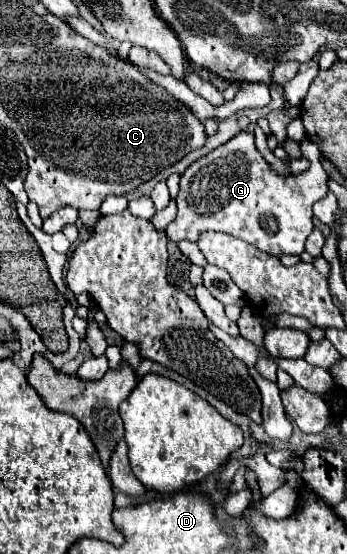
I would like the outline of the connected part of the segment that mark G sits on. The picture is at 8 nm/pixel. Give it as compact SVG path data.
M240 131L224 145L210 151L206 157L192 163L180 177L180 191L176 197L178 215L166 229L168 239L174 243L178 243L182 239L196 243L200 233L204 233L204 231L222 231L222 233L234 235L234 237L258 247L264 253L272 253L276 257L284 255L284 253L286 255L300 255L304 251L306 237L314 229L312 205L316 201L324 199L328 193L328 177L320 165L321 153L317 145L304 139L300 142L300 146L302 156L310 161L310 169L304 173L296 173L296 175L276 173L272 169L272 165L256 149L254 133L248 133L248 131Z

